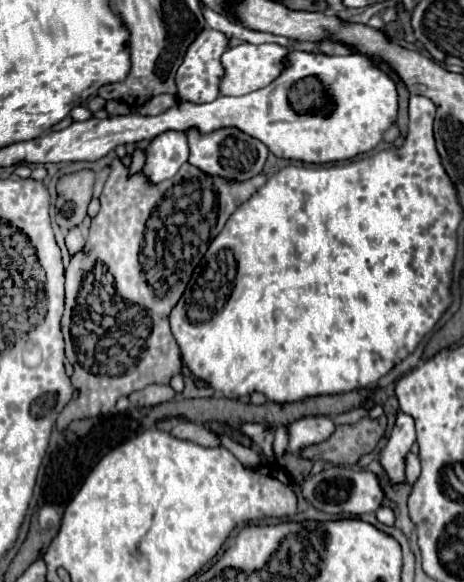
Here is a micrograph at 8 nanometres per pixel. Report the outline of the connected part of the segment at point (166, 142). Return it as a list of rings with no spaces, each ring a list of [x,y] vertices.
[[[169,131],[157,135],[147,145],[147,161],[143,173],[149,177],[151,183],[161,183],[177,173],[177,169],[187,161],[189,147],[185,133]]]

